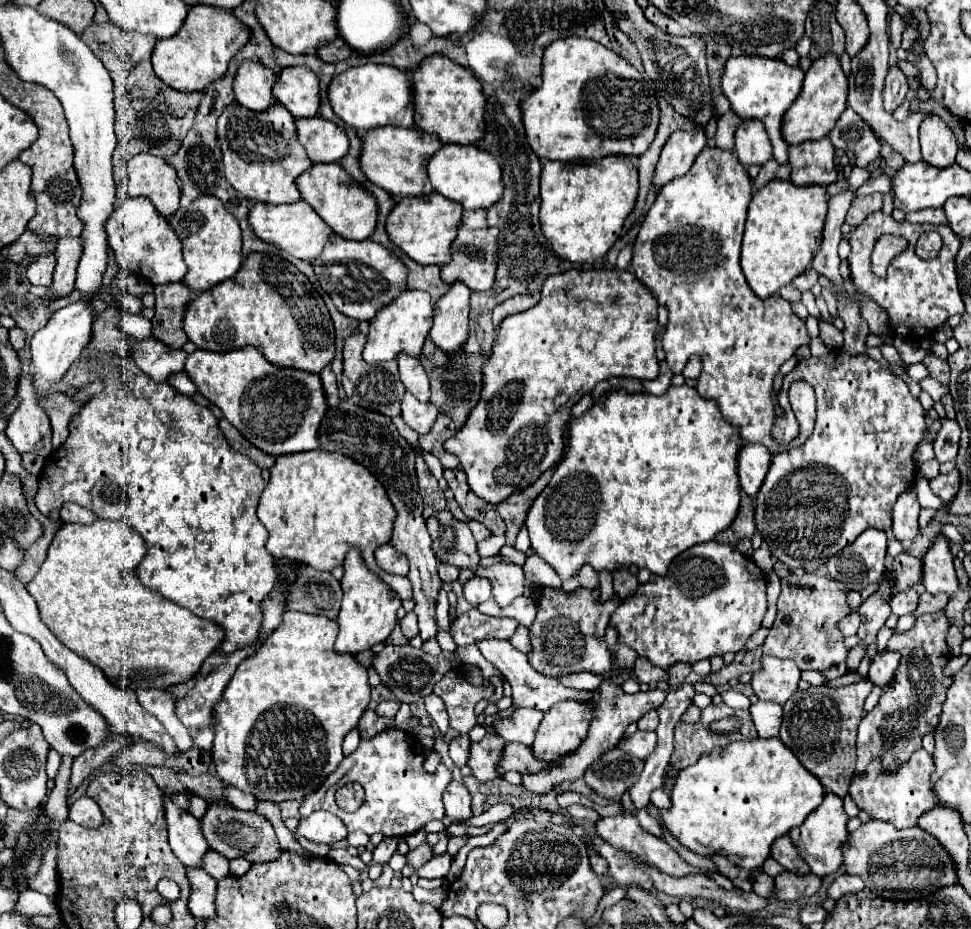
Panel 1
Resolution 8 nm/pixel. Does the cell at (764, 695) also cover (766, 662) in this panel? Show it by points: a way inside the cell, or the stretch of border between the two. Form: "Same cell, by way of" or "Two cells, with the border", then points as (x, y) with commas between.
Same cell, by way of (778, 686)

